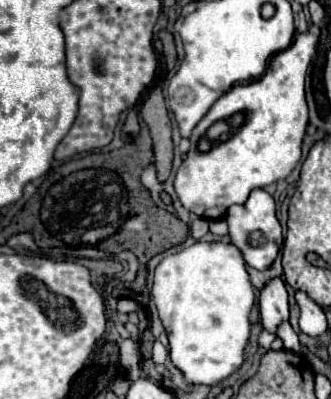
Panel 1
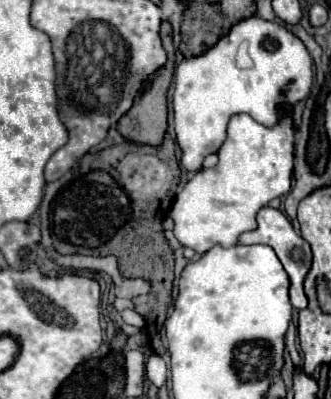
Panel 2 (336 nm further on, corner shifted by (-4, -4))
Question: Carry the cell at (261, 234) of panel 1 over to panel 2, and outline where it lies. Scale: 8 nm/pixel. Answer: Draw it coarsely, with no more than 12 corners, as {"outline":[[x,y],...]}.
{"outline":[[263,207],[241,245],[269,245],[289,275],[295,309],[307,307],[303,279],[311,247],[279,209]]}

